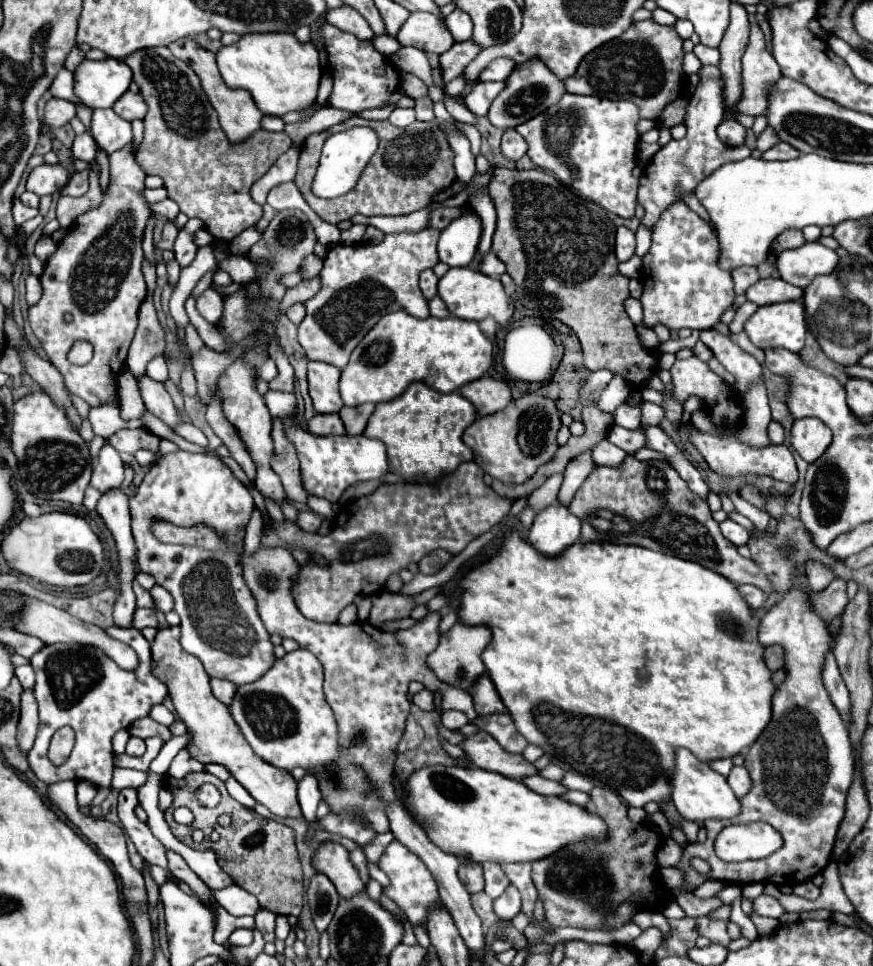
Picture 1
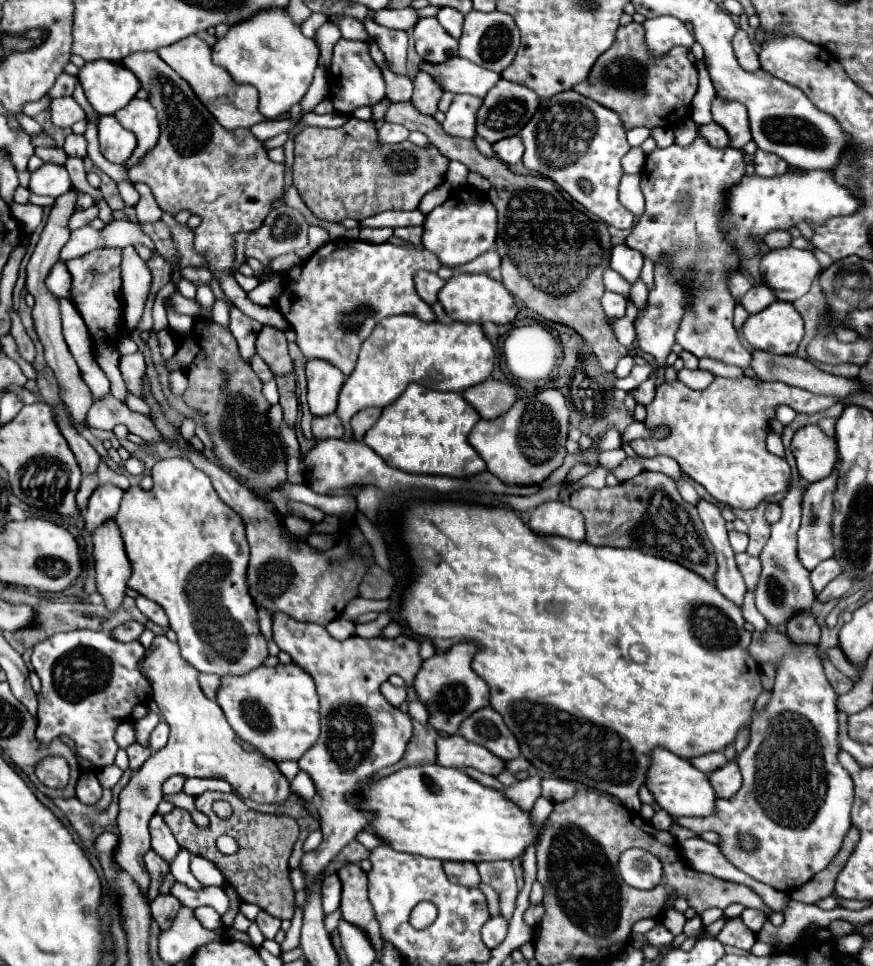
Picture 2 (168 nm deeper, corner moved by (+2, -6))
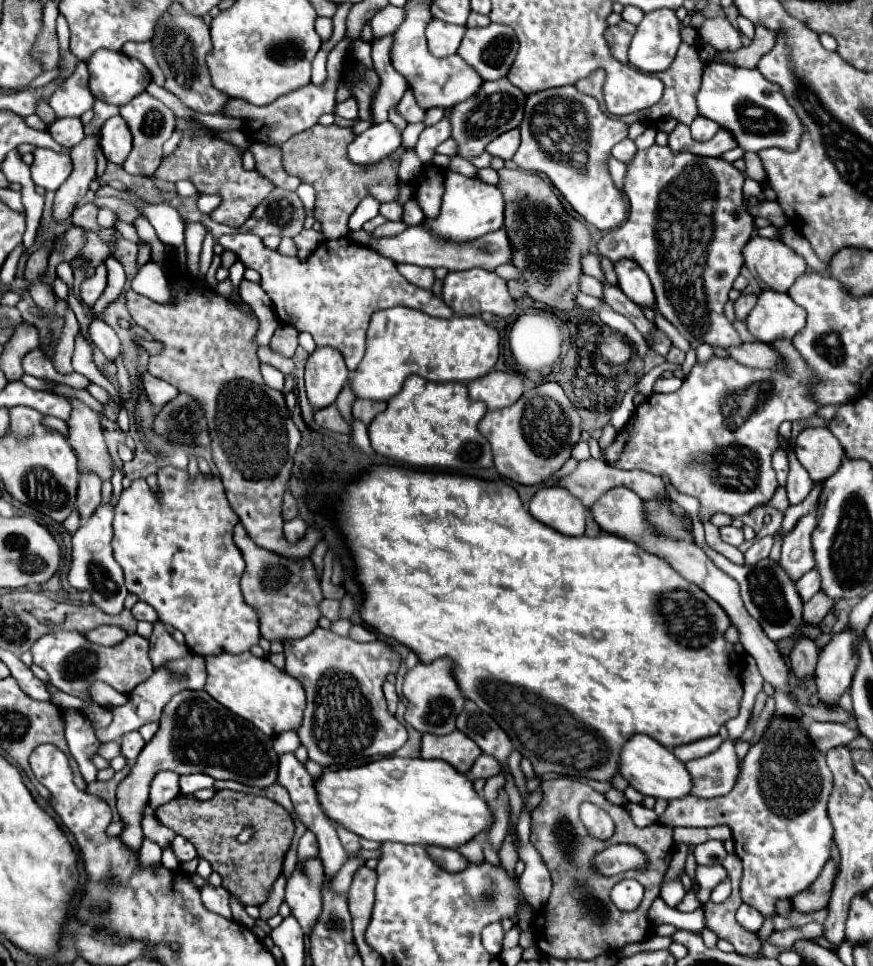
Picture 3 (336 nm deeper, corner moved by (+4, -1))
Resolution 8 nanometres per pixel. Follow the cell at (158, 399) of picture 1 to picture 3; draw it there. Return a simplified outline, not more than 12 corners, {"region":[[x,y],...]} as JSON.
{"region":[[92,319],[90,341],[112,361],[120,339],[102,319]]}

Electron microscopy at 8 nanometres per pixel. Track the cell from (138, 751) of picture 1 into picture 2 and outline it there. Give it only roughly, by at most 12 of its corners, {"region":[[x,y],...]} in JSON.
{"region":[[138,742],[128,746],[130,770],[134,772],[150,758],[150,750]]}

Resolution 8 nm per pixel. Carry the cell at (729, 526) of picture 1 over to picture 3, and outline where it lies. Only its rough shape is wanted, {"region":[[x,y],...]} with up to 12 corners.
{"region":[[720,527],[720,537],[738,547],[744,543],[742,529]]}

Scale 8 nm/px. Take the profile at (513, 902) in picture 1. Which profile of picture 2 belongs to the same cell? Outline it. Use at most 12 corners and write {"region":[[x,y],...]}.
{"region":[[490,916],[482,928],[482,942],[496,948],[506,938],[508,920]]}

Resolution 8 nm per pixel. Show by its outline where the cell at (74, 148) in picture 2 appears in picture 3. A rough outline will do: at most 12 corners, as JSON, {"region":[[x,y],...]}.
{"region":[[78,117],[56,119],[48,131],[66,149],[84,139]]}

